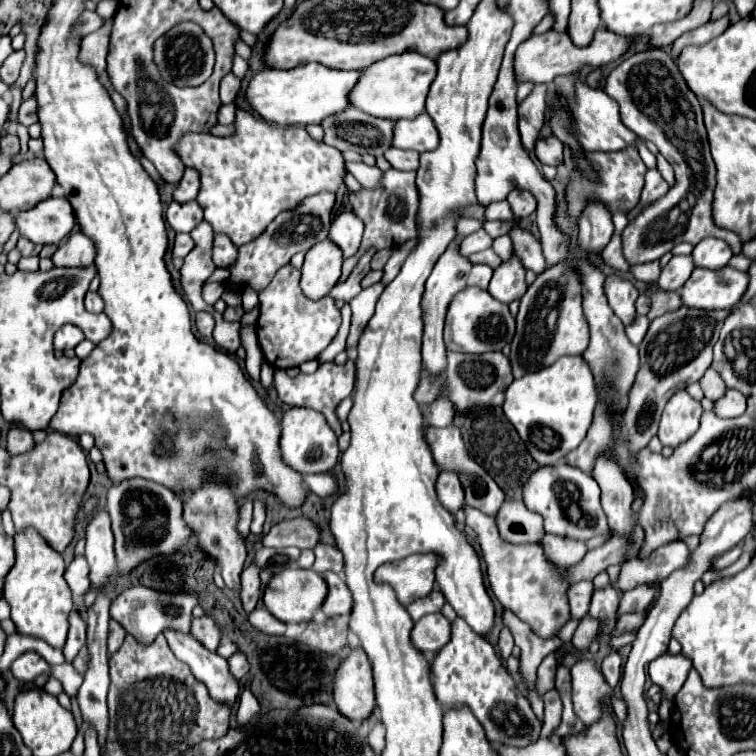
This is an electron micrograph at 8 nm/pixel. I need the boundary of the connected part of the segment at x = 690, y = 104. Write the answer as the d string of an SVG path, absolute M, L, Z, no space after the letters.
M660 48L636 52L606 76L604 92L618 102L624 126L628 126L640 138L654 142L660 154L672 164L676 174L676 184L668 190L668 194L652 206L648 206L634 222L630 222L624 228L622 250L628 264L634 266L660 260L680 242L696 246L700 240L708 236L728 242L728 246L732 246L732 252L740 254L740 238L734 232L718 228L712 222L712 194L716 186L716 168L706 140L700 102L688 90L684 78L676 68L674 58Z

